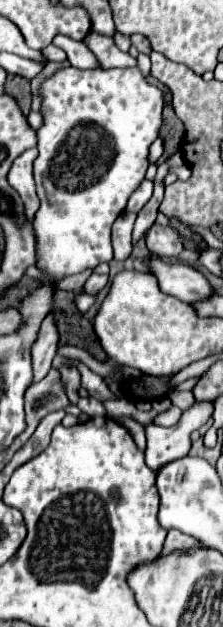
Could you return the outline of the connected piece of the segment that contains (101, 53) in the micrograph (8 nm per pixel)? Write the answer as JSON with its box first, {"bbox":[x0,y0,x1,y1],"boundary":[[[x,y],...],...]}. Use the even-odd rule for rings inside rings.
{"bbox":[84,31,135,68],"boundary":[[[95,31],[89,32],[84,42],[95,54],[101,68],[127,68],[135,66],[135,58],[121,52],[112,37],[103,36]]]}

